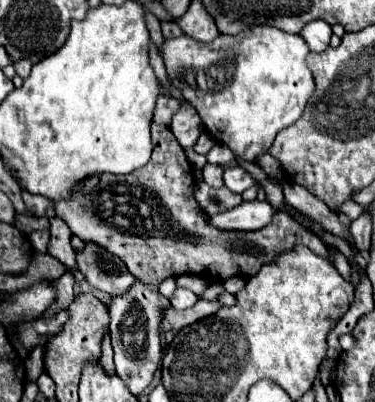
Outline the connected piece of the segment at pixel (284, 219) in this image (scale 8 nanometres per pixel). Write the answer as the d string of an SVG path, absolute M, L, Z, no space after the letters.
M151 124L151 138L153 138L153 156L151 156L151 160L147 162L147 166L143 166L141 170L135 170L135 172L131 172L131 174L127 174L127 176L115 176L115 174L93 174L93 176L87 176L85 180L81 180L81 182L77 182L75 184L75 188L73 188L73 194L71 194L71 198L67 198L67 200L55 200L53 202L53 206L55 206L55 214L59 214L65 222L67 222L67 226L71 228L71 232L73 234L77 234L81 240L93 240L93 242L97 242L99 246L105 246L111 254L115 254L115 256L119 256L123 262L125 262L125 266L129 268L129 272L135 276L135 278L141 278L143 282L147 282L147 278L155 278L155 282L163 282L165 278L169 278L169 258L171 258L171 270L173 270L173 274L199 274L199 276L205 276L205 278L209 278L209 280L213 280L213 282L225 282L227 278L231 278L231 276L243 276L243 278L253 278L257 272L259 272L259 268L263 266L263 264L269 264L269 262L273 262L279 254L283 254L283 252L289 252L289 250L293 250L297 244L303 244L303 246L307 246L311 252L315 252L317 256L321 256L321 258L327 258L327 260L331 260L331 254L329 254L329 250L327 250L327 246L321 242L321 238L319 236L315 236L311 230L307 230L305 226L301 226L299 222L295 222L287 212L277 212L275 216L273 216L273 222L269 224L269 226L265 226L263 230L257 230L257 232L235 232L235 230L219 230L219 228L215 228L215 226L211 226L211 222L207 222L207 214L199 208L199 204L195 202L195 198L193 198L193 186L195 186L195 178L193 178L193 166L191 166L191 162L187 160L187 156L185 156L185 152L183 152L183 148L177 144L177 140L175 140L175 136L173 136L173 132L167 128L167 126L163 126L163 130L159 128L159 124Z

